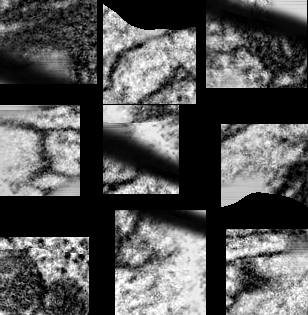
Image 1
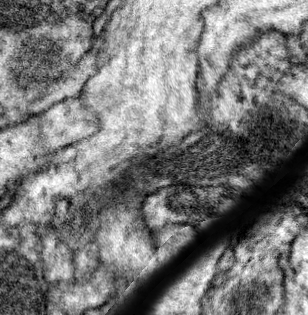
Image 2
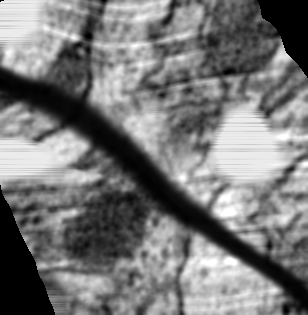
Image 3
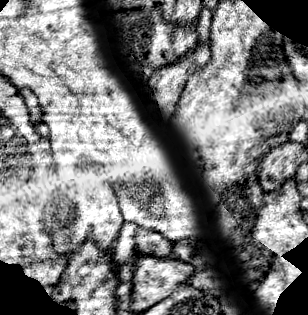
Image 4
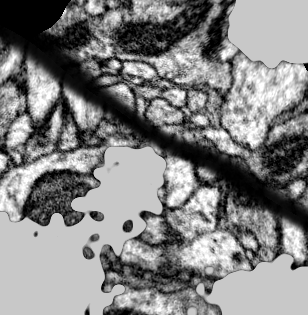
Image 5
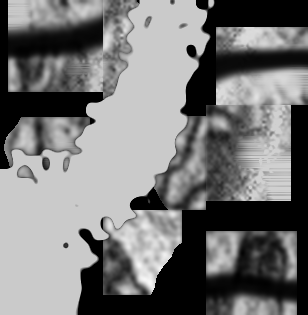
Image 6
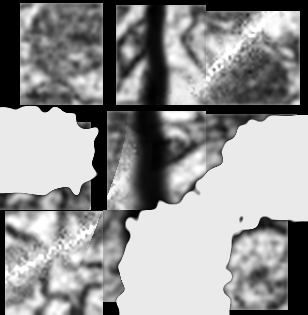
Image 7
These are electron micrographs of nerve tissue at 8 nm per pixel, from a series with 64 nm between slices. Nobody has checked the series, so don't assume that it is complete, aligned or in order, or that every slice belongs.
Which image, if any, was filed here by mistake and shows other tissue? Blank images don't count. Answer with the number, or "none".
5

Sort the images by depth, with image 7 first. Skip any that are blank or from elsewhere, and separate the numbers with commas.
7, 4, 6, 3, 2, 1

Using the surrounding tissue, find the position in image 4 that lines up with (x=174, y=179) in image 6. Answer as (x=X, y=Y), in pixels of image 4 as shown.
(x=206, y=48)

